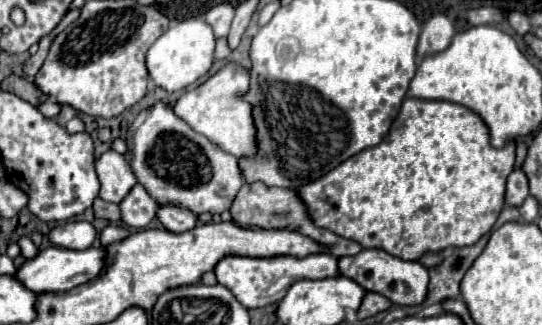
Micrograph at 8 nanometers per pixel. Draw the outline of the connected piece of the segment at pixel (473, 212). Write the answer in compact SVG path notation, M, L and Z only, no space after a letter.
M405 98L393 126L377 146L341 162L317 182L301 186L299 196L317 226L355 240L363 248L381 248L397 258L417 260L425 252L475 244L487 234L505 204L505 182L513 166L515 144L509 140L503 148L493 148L487 124L473 110L453 102Z

